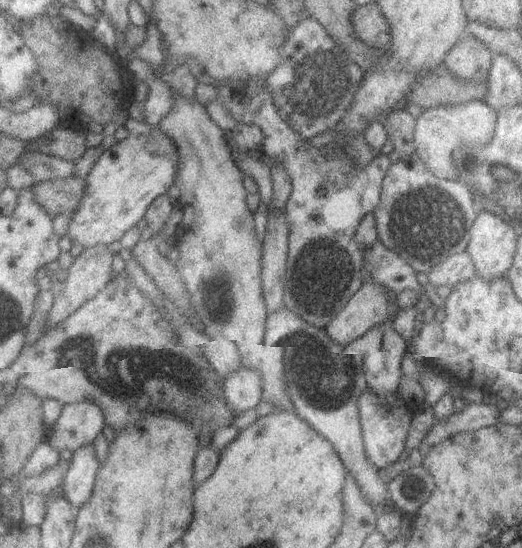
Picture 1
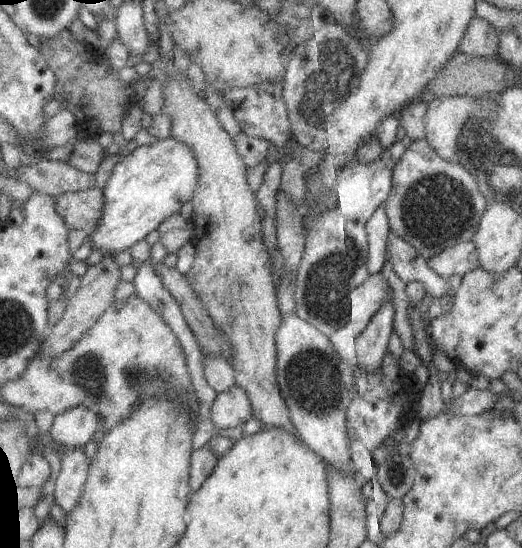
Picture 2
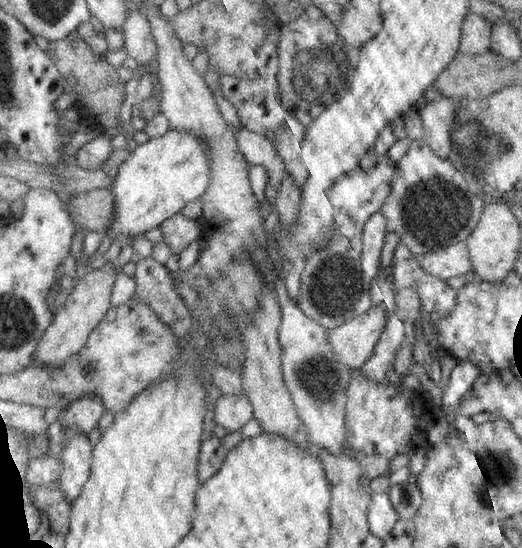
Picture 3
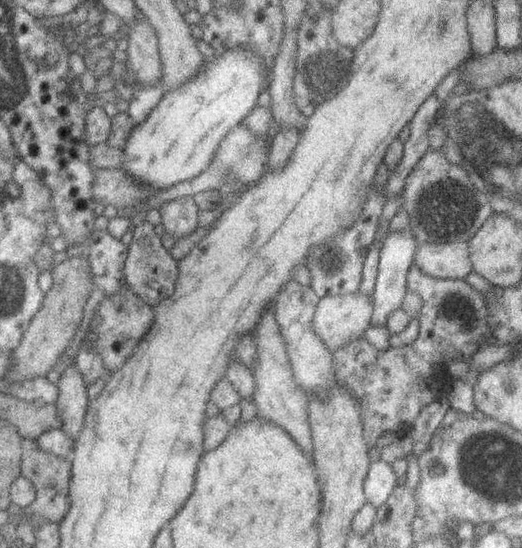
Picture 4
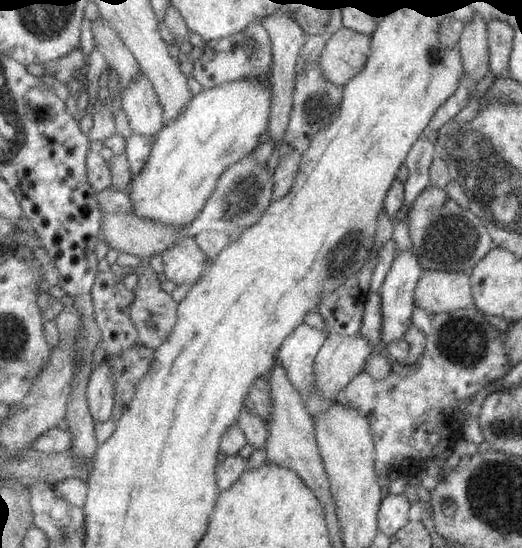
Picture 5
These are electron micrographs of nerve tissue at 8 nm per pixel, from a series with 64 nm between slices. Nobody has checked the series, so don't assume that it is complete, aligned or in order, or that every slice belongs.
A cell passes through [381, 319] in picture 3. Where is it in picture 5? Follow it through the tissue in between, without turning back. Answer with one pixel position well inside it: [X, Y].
[342, 359]

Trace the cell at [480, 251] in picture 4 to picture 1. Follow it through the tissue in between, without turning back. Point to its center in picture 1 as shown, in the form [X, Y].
[492, 243]

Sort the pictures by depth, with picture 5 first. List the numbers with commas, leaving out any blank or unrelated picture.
5, 4, 3, 2, 1

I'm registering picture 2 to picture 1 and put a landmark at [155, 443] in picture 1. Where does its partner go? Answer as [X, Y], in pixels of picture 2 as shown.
[146, 456]

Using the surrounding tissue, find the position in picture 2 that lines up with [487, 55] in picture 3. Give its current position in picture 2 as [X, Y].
[491, 53]

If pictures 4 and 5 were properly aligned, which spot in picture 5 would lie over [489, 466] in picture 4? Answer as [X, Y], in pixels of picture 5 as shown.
[501, 497]

